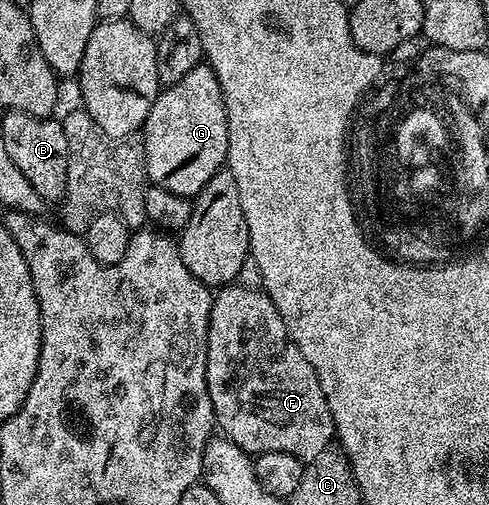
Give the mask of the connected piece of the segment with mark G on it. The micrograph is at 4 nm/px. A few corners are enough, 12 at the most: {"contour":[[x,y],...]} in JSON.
{"contour":[[208,64],[158,93],[143,127],[152,185],[192,199],[226,165]]}

